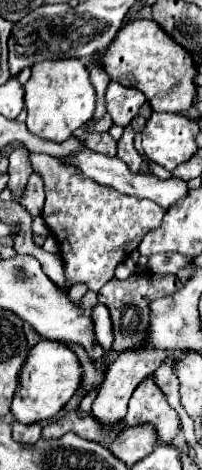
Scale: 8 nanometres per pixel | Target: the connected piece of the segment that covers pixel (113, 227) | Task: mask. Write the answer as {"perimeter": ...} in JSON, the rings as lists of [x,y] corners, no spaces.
{"perimeter":[[[47,154],[29,156],[33,170],[39,172],[45,180],[45,208],[43,218],[59,244],[59,254],[63,258],[63,270],[67,286],[75,282],[85,282],[89,290],[99,290],[105,282],[113,278],[113,270],[121,264],[133,250],[141,244],[143,236],[159,228],[165,210],[151,200],[137,200],[109,186],[97,184],[91,178],[85,178],[75,166],[63,164],[57,158]]]}

